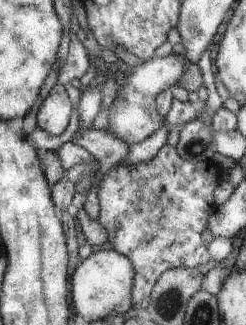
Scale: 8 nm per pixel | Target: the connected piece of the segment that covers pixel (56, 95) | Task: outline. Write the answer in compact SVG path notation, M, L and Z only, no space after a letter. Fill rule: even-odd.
M58 82L49 89L37 113L36 126L49 135L59 136L67 127L69 119L69 97L65 87Z

